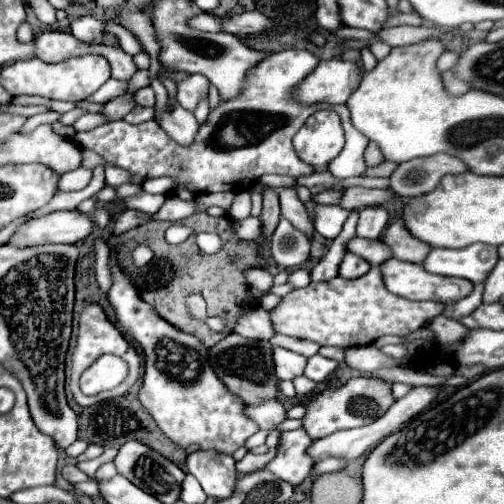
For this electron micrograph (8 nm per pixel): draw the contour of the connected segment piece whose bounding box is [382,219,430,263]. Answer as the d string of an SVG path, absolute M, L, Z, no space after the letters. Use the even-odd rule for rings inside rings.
M402 219L390 223L382 235L382 241L390 247L392 257L400 261L410 261L410 263L422 263L424 257L428 255L430 247L418 239L414 239L406 229Z

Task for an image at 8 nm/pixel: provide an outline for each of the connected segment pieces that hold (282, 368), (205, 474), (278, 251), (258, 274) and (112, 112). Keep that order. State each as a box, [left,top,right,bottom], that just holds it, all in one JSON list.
[[272,347,306,379],[186,449,236,499],[270,218,310,269],[246,269,272,293],[104,93,134,119]]

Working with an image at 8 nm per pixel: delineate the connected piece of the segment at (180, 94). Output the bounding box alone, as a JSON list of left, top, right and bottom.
[176,75,208,111]

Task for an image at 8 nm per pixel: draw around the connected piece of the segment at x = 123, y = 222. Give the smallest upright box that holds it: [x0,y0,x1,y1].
[114,209,144,235]

